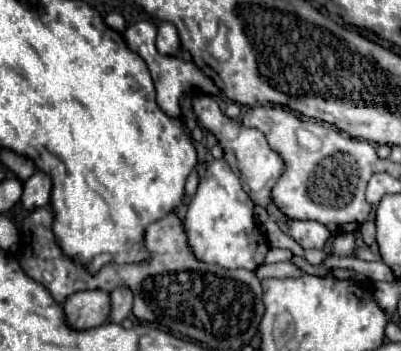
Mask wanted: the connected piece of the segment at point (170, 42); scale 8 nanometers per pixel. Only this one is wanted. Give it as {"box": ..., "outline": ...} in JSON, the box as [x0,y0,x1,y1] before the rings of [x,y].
{"box":[157,22,181,54],"outline":[[[161,22],[157,30],[157,50],[161,54],[175,54],[179,48],[181,48],[181,42],[175,26],[171,26],[169,22]]]}

